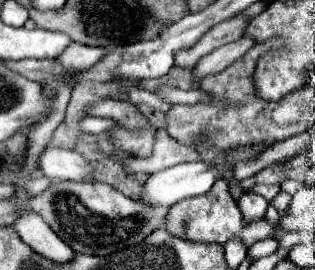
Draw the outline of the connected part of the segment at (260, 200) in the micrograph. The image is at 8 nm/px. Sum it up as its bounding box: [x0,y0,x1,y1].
[239,193,269,219]

